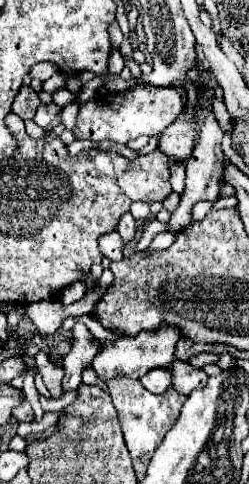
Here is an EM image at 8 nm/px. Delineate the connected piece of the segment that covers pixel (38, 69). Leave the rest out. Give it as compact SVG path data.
M38 62L38 64L30 70L30 76L44 82L44 80L52 78L56 72L58 72L58 68L56 68L52 62Z

